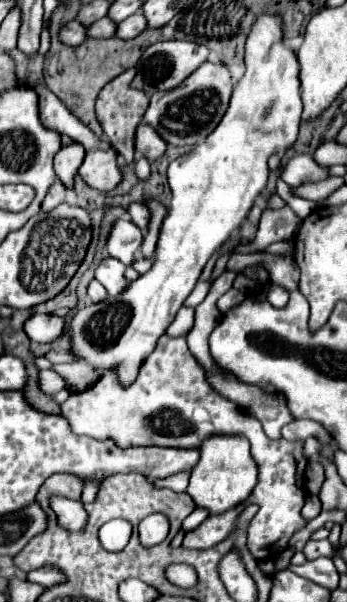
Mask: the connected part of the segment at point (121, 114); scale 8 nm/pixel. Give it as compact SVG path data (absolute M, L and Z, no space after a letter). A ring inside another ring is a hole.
M130 68L126 72L122 72L120 76L116 76L110 84L106 84L96 100L96 116L98 116L98 122L104 130L104 136L106 140L112 144L112 148L118 152L120 158L126 160L126 164L132 164L132 156L134 156L134 132L136 132L136 126L140 124L146 108L148 108L148 96L140 90L134 90L130 88L130 82L134 78L136 70Z

